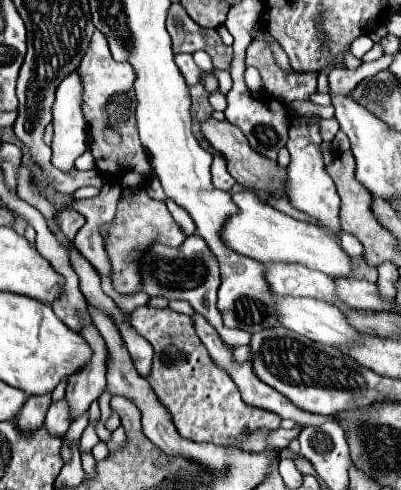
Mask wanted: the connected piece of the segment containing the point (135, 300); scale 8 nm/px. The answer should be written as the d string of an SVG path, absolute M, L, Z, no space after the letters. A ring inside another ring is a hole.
M101 278L101 284L103 284L105 294L109 294L109 296L115 300L115 304L117 304L125 314L131 314L135 308L139 308L139 306L143 306L143 304L147 304L147 302L149 302L149 298L145 296L145 292L119 294L119 292L113 288L111 280L107 280L107 278Z

